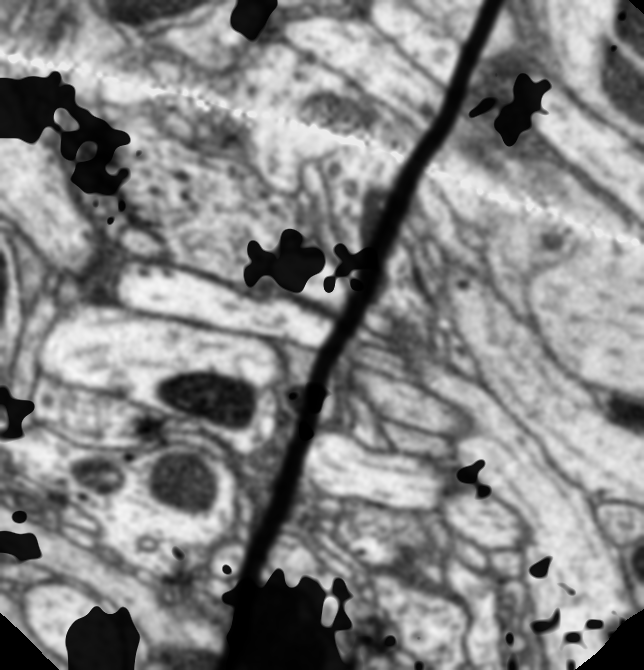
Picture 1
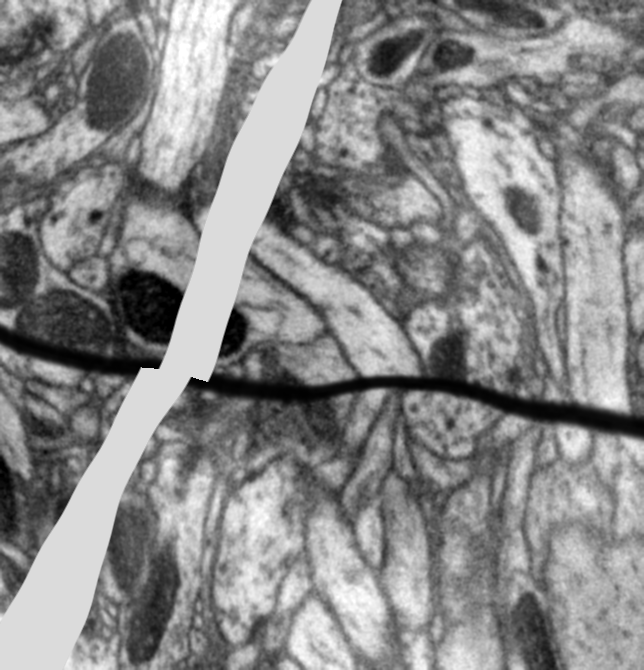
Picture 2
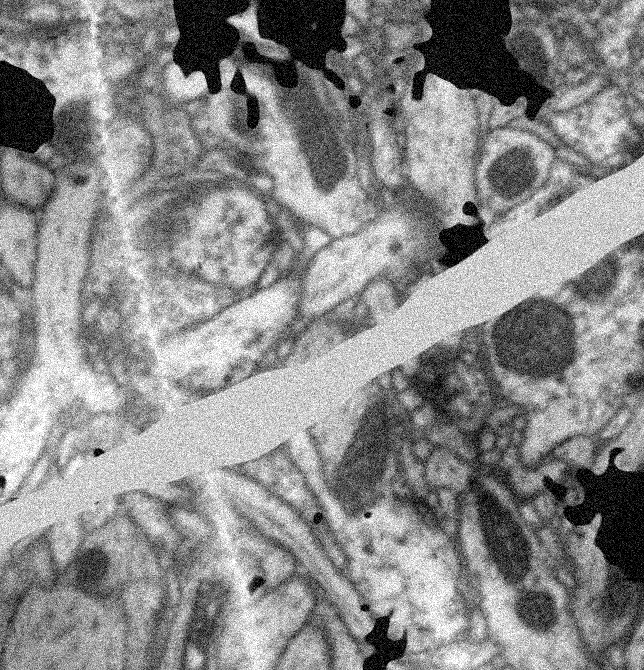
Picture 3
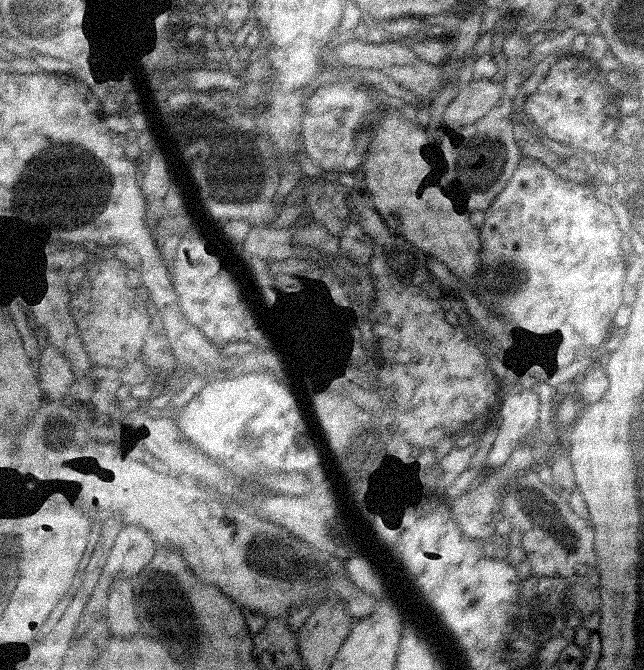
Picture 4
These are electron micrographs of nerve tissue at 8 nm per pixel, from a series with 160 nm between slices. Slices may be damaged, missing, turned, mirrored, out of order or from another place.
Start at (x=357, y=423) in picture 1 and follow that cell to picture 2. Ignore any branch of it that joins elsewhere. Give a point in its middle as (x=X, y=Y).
(x=375, y=345)

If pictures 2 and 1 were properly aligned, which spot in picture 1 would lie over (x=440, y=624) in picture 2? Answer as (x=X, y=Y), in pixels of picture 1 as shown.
(x=569, y=455)

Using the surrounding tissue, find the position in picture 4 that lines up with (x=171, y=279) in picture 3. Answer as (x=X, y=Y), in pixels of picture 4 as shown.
(x=212, y=332)

